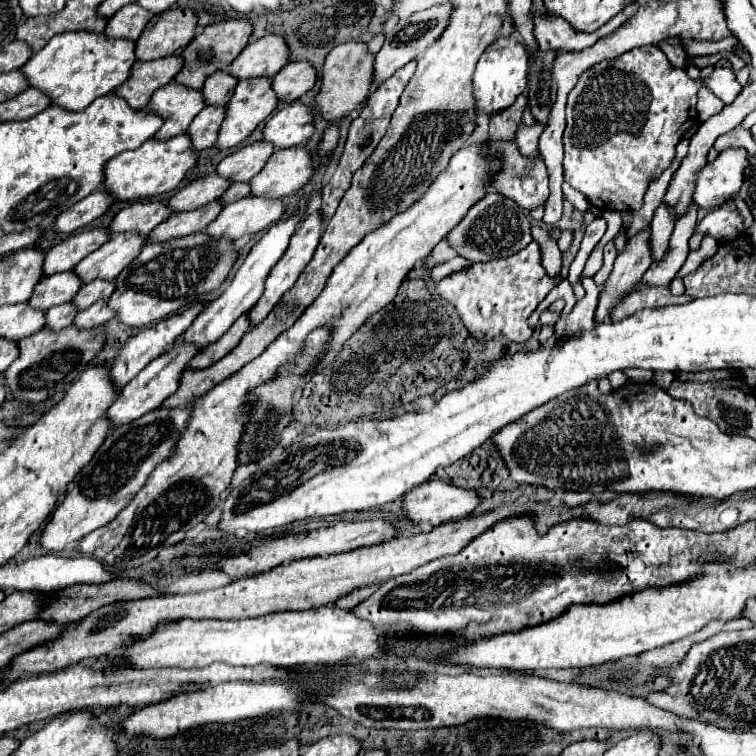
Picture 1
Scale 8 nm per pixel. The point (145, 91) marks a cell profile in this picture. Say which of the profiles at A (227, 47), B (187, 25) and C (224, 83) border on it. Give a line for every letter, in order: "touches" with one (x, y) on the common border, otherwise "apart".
A: touches (181, 67)
B: touches (158, 58)
C: apart

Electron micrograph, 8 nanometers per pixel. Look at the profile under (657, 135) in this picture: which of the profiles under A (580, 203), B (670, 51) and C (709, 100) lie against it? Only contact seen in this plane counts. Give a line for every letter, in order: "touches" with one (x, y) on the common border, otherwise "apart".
A: touches (580, 191)
B: touches (667, 57)
C: touches (697, 100)

